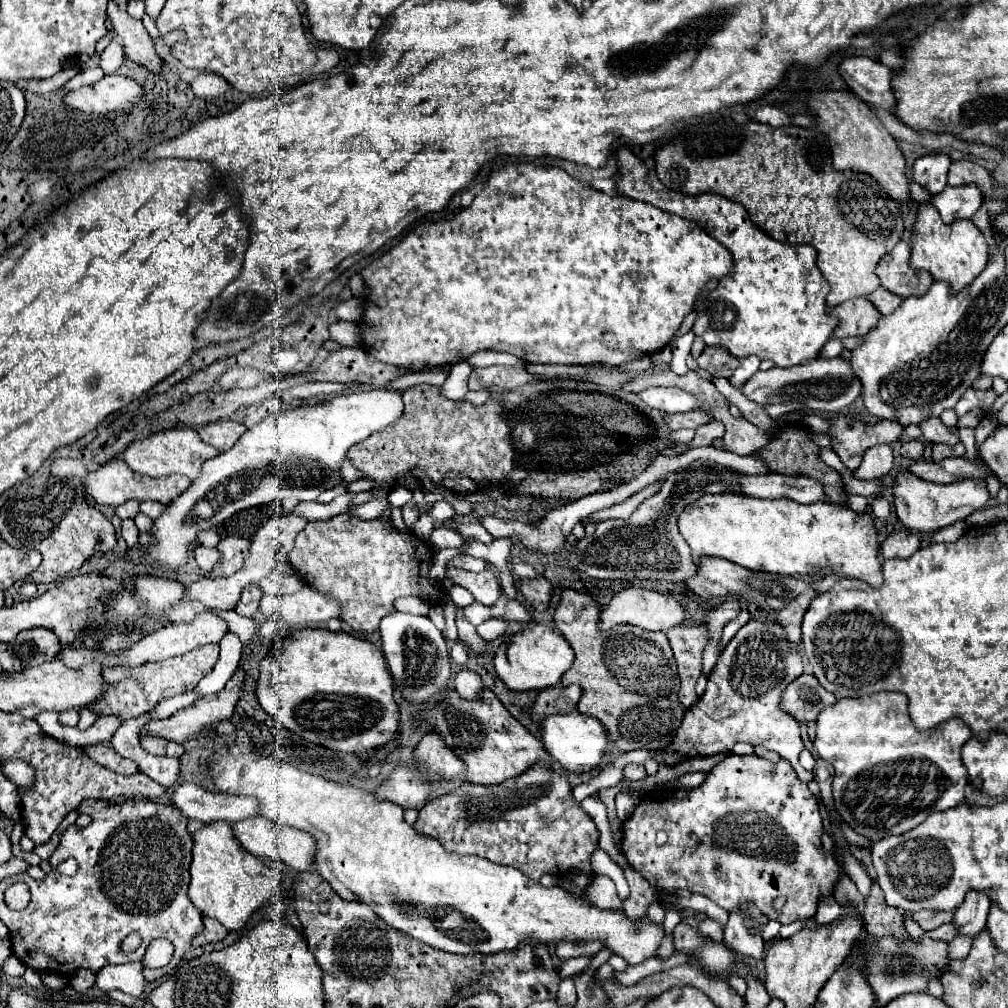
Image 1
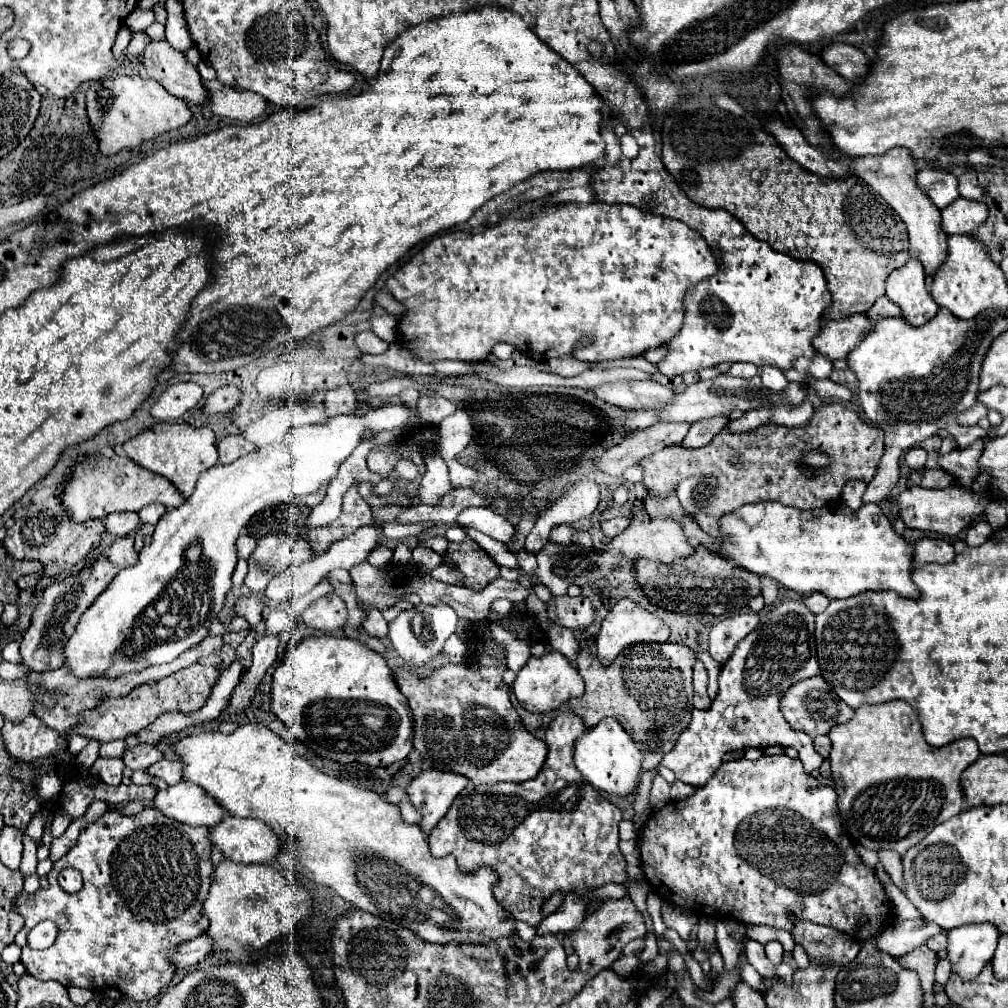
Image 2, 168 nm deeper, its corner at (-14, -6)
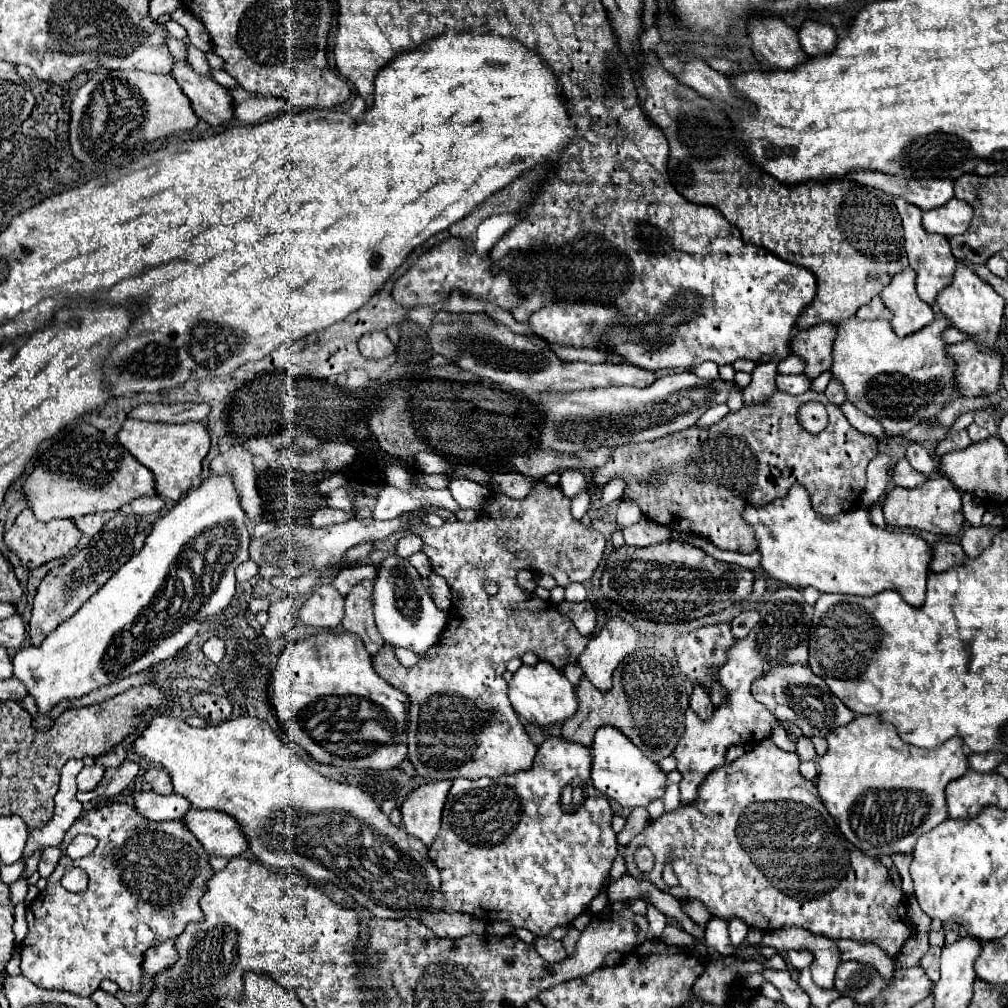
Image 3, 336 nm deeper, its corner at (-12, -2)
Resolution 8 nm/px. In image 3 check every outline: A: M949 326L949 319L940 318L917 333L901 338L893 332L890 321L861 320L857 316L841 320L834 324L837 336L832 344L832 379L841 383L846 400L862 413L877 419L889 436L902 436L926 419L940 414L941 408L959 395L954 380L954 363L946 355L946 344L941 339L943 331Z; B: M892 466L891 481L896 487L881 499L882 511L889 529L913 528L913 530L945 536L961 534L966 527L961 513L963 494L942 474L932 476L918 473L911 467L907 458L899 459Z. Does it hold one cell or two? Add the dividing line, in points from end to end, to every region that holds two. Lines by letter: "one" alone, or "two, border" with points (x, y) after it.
A: one
B: two, border (929, 477), (916, 486), (896, 486)

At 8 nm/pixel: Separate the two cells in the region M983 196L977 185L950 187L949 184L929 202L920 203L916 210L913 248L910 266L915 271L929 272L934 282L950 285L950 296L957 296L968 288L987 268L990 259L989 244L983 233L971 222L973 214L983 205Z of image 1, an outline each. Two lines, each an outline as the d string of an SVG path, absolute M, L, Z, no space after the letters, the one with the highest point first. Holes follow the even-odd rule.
M949 184L937 195L932 195L928 204L933 205L944 225L960 219L971 220L983 205L983 196L977 185L950 187Z
M925 202L920 203L918 207L912 236L911 269L929 272L934 282L946 282L950 285L950 296L957 296L962 289L973 284L973 280L977 280L987 268L991 256L989 244L971 220L960 219L950 225L944 225L933 205Z

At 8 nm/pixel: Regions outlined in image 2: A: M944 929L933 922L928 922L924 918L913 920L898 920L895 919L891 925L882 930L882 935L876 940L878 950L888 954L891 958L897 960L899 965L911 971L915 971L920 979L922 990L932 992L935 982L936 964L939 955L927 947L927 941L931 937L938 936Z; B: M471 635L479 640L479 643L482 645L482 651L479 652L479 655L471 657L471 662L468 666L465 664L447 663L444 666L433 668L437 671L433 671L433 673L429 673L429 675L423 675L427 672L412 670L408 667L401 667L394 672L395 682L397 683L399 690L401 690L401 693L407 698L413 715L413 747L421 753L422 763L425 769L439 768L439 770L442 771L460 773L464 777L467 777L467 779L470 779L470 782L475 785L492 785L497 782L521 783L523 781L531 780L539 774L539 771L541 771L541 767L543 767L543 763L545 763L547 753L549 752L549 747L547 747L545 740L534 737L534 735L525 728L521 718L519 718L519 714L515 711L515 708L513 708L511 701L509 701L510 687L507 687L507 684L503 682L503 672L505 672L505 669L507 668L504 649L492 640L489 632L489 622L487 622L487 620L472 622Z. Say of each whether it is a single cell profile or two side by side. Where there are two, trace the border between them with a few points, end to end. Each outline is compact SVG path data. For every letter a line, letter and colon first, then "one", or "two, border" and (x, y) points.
A: two, border (925, 944), (916, 946), (896, 959)
B: one

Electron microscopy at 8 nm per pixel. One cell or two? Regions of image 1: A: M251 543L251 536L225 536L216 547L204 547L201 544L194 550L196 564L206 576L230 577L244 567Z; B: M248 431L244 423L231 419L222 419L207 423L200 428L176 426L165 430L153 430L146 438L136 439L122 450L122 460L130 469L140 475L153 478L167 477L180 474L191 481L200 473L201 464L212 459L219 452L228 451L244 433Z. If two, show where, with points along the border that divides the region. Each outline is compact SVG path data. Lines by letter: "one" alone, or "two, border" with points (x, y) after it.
A: two, border (216, 546), (221, 555), (219, 562), (210, 571), (210, 575)
B: two, border (197, 429), (203, 441), (220, 451)

